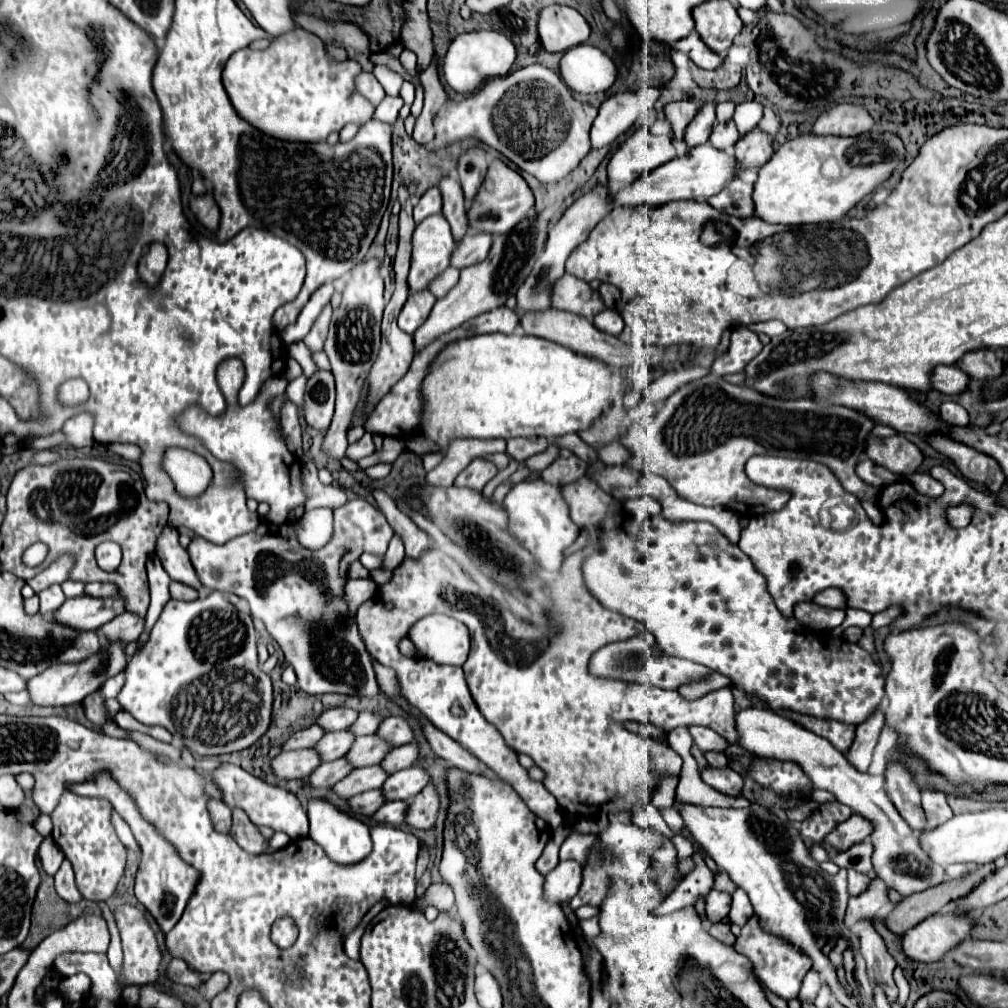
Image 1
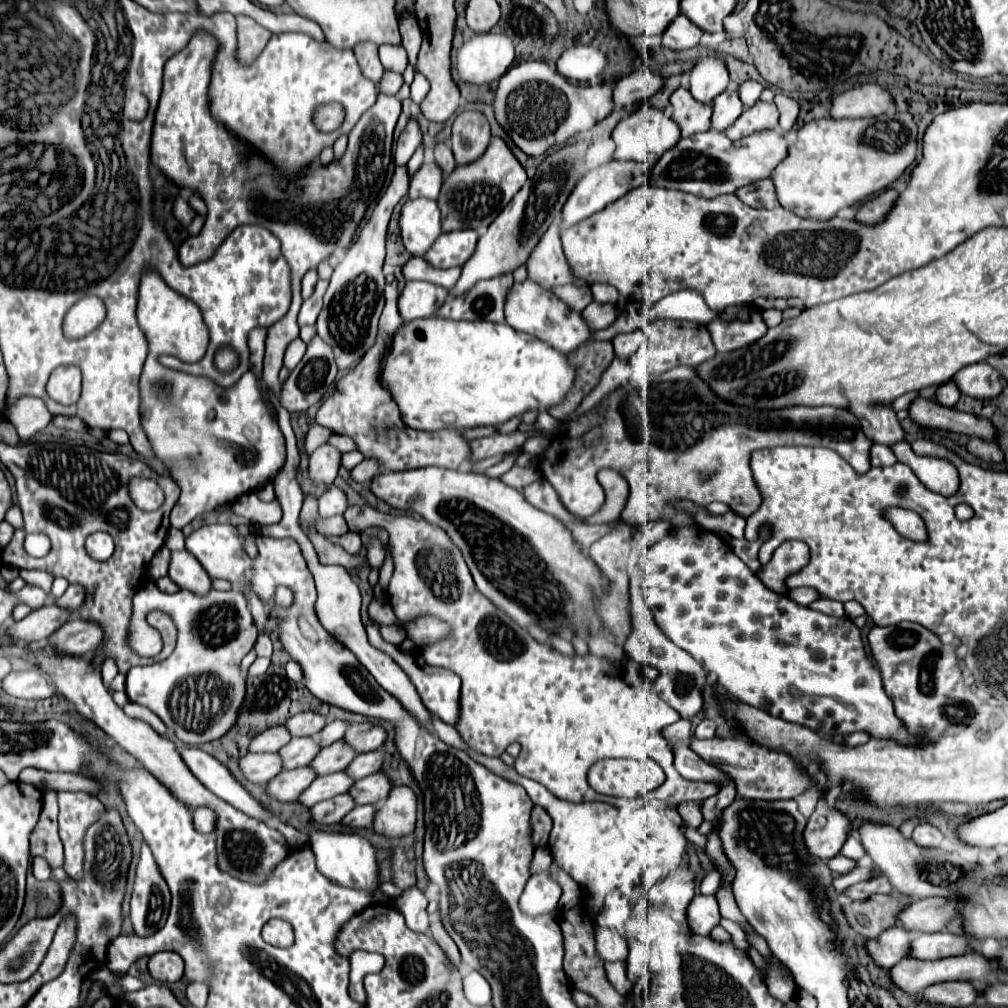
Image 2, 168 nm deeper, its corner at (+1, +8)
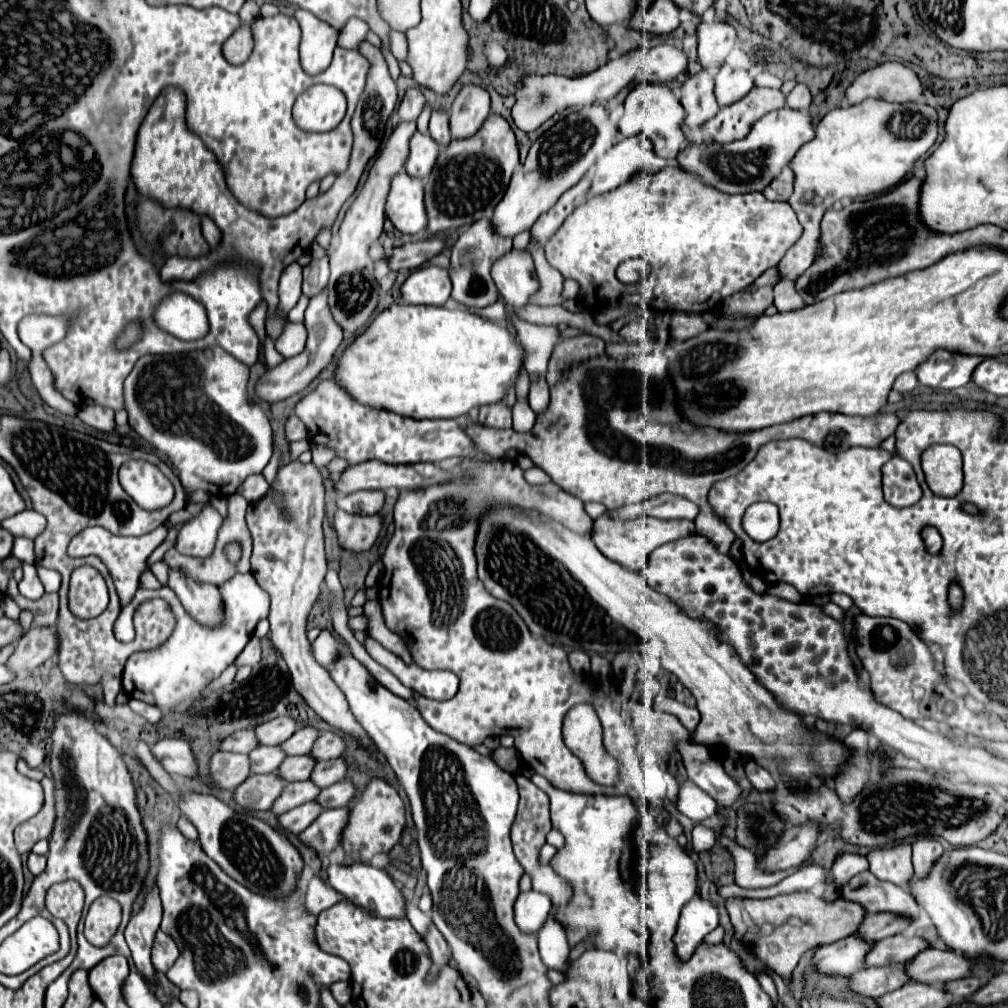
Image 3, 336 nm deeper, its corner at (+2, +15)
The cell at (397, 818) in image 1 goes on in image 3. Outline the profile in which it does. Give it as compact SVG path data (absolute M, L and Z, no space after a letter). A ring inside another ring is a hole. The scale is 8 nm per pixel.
M329 808L325 810L305 832L299 834L299 838L319 852L323 864L327 864L329 852L339 844L341 832L345 830L349 822L349 808Z

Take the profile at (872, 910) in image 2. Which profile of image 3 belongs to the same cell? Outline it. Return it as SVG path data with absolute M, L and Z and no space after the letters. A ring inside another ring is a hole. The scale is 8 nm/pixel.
M793 892L793 894L779 894L773 898L727 898L725 908L731 916L731 922L735 926L735 936L741 938L747 930L745 922L747 916L755 926L765 926L771 924L773 932L767 936L759 936L761 940L757 942L757 958L773 968L785 982L791 982L791 972L797 966L799 958L813 946L817 944L831 944L839 938L851 936L859 930L859 926L865 920L865 908L861 904L855 904L851 900L837 898L833 904L827 904L823 898L813 896L811 892Z

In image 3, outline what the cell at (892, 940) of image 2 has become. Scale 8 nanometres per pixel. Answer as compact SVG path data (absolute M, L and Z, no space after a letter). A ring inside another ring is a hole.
M847 936L829 946L823 946L813 960L813 970L823 976L851 976L863 970L871 948L873 942L865 938Z

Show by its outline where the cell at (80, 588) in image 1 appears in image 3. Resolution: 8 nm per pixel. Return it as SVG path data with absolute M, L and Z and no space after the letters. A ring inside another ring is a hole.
M39 568L39 578L45 586L45 592L57 592L61 586L61 574L57 570L47 570L47 568Z

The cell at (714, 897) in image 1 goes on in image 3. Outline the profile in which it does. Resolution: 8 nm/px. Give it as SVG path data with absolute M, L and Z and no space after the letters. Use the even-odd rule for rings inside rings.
M695 896L681 910L677 934L673 938L679 956L685 960L693 954L693 948L719 926L719 910L713 900Z

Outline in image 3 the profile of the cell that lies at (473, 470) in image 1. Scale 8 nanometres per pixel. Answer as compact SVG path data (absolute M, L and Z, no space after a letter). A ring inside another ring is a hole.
M503 402L485 406L479 410L477 424L497 428L497 430L507 430L507 428L511 428L511 410Z

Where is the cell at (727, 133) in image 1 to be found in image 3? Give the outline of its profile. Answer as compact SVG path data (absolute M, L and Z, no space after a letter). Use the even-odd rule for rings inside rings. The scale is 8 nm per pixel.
M723 66L715 76L715 98L721 108L741 100L753 88L753 80L745 68Z

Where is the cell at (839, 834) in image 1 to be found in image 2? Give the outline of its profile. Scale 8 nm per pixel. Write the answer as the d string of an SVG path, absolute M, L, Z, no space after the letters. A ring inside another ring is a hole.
M820 797L804 831L806 847L810 849L810 853L818 859L832 859L840 853L848 833L850 821L842 813L830 809L824 797Z

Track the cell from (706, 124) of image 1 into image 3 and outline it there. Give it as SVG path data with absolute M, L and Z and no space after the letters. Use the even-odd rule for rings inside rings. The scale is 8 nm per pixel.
M701 22L697 28L699 46L697 46L697 60L705 70L717 70L723 66L723 60L737 44L735 28L729 22Z

